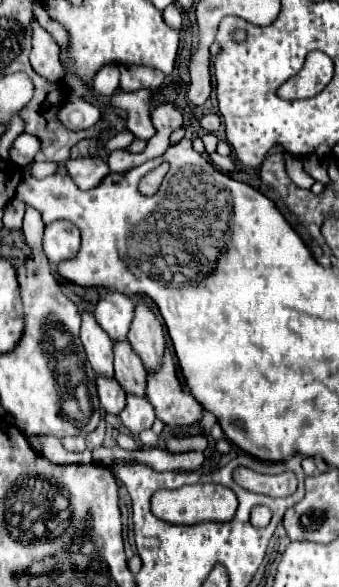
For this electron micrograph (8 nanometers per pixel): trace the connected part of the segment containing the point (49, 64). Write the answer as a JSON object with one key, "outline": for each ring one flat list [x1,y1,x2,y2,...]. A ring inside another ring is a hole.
{"outline":[[32,21,32,53,30,53,30,63,34,71,40,74,40,77,46,77,54,83,62,81,62,65,60,65,60,47,52,39,48,31,40,27,38,21]]}

